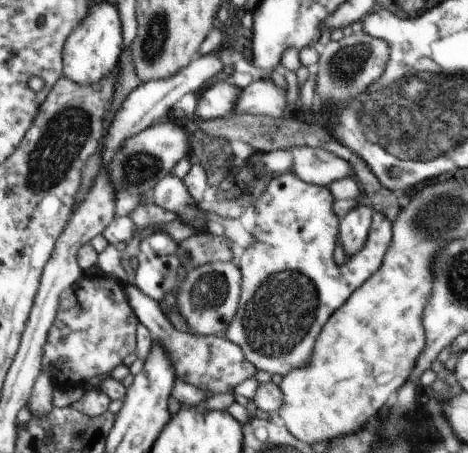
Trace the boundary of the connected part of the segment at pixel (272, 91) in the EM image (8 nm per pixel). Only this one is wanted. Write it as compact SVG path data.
M268 77L254 80L246 88L242 88L234 107L236 115L252 114L273 118L285 115L288 111L286 91L277 87Z

